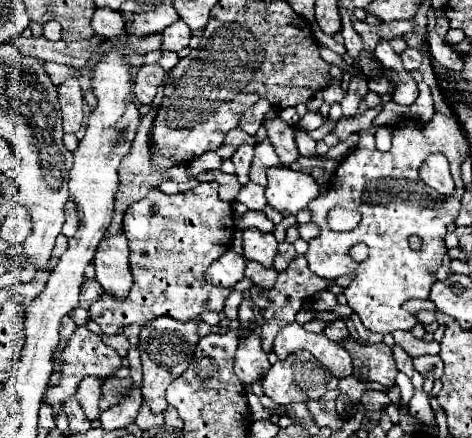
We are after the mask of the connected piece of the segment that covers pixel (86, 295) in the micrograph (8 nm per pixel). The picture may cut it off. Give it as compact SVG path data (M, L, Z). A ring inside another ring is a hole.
M85 279L83 287L81 287L81 299L97 301L101 295L103 295L103 289L99 287L99 283L95 279Z

